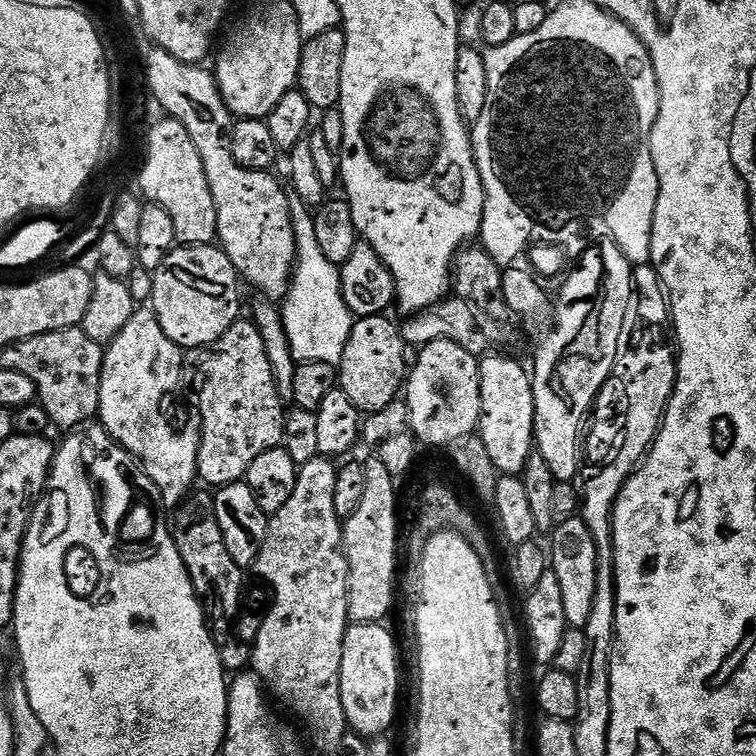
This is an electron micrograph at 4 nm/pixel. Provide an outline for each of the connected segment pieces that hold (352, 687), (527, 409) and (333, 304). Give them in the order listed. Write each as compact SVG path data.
M383 623L352 624L344 636L342 666L340 667L340 689L342 710L346 710L348 727L361 736L383 736L396 720L396 699L400 696L400 664L396 661L396 640L384 629Z
M488 354L480 360L480 422L478 435L486 442L497 473L520 476L534 451L535 398L529 369L508 356Z
M292 198L288 205L296 239L296 267L292 270L292 283L282 304L288 345L299 363L330 362L339 365L354 323L354 317L342 298L340 269L326 258L326 254L322 254L318 238L314 235L314 215L307 204Z

